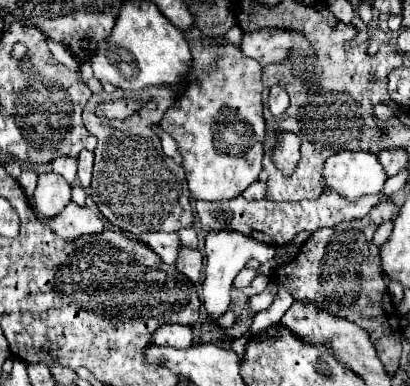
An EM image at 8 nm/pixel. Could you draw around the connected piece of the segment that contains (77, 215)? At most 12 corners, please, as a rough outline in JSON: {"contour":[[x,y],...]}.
{"contour":[[70,202],[62,214],[38,220],[64,240],[104,230],[104,220],[88,206]]}

